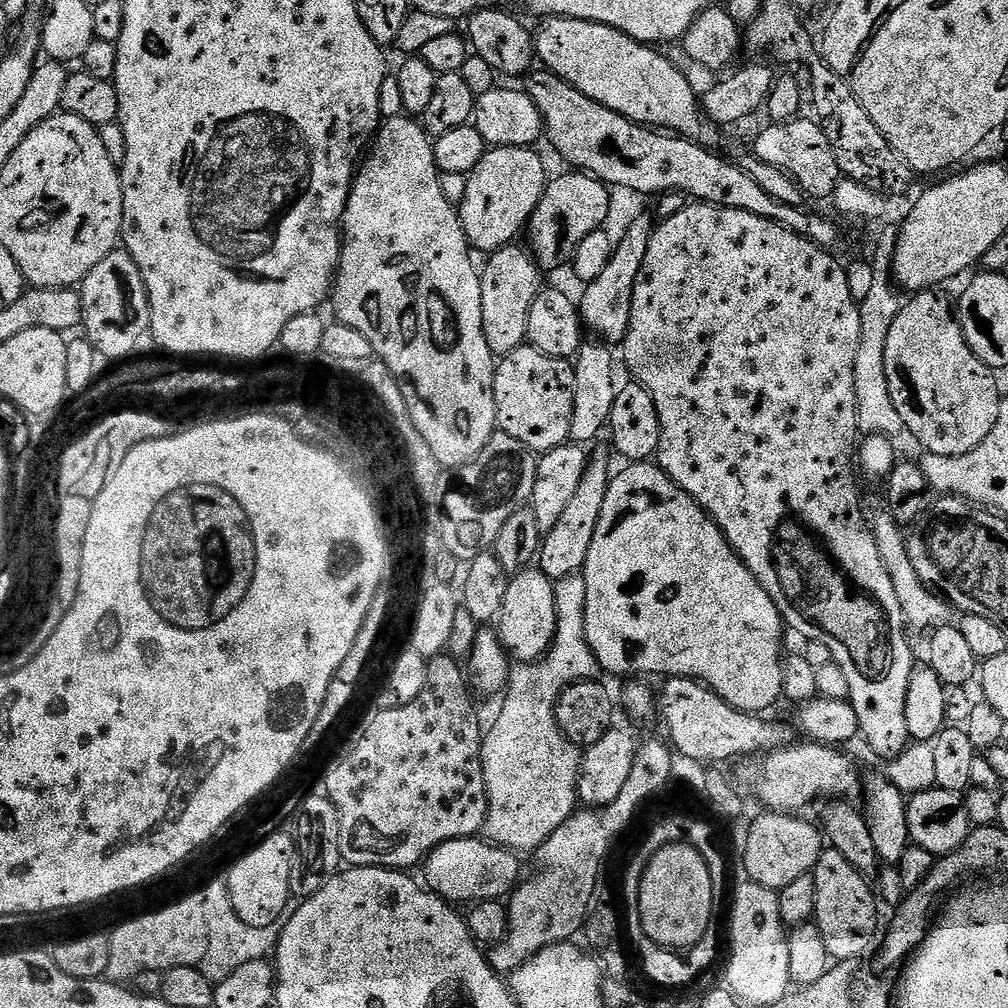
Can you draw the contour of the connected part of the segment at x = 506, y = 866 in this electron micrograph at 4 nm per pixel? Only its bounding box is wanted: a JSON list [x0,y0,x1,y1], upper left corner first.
[422,836,521,906]

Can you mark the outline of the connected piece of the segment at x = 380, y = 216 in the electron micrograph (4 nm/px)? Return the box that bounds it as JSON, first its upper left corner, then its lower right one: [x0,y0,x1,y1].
[330,114,497,469]

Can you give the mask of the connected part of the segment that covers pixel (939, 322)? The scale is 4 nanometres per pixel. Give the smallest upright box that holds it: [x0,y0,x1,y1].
[885,290,1002,456]

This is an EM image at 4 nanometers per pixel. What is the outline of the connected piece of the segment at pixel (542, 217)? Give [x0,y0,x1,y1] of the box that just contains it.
[526,170,610,268]

